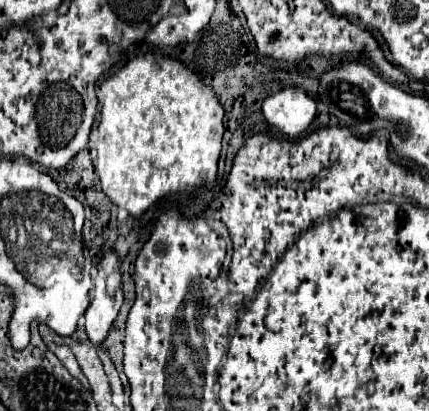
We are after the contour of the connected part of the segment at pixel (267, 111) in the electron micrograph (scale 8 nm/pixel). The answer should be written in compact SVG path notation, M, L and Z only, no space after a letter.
M283 88L263 102L265 120L285 138L299 140L317 116L317 104L301 88Z

